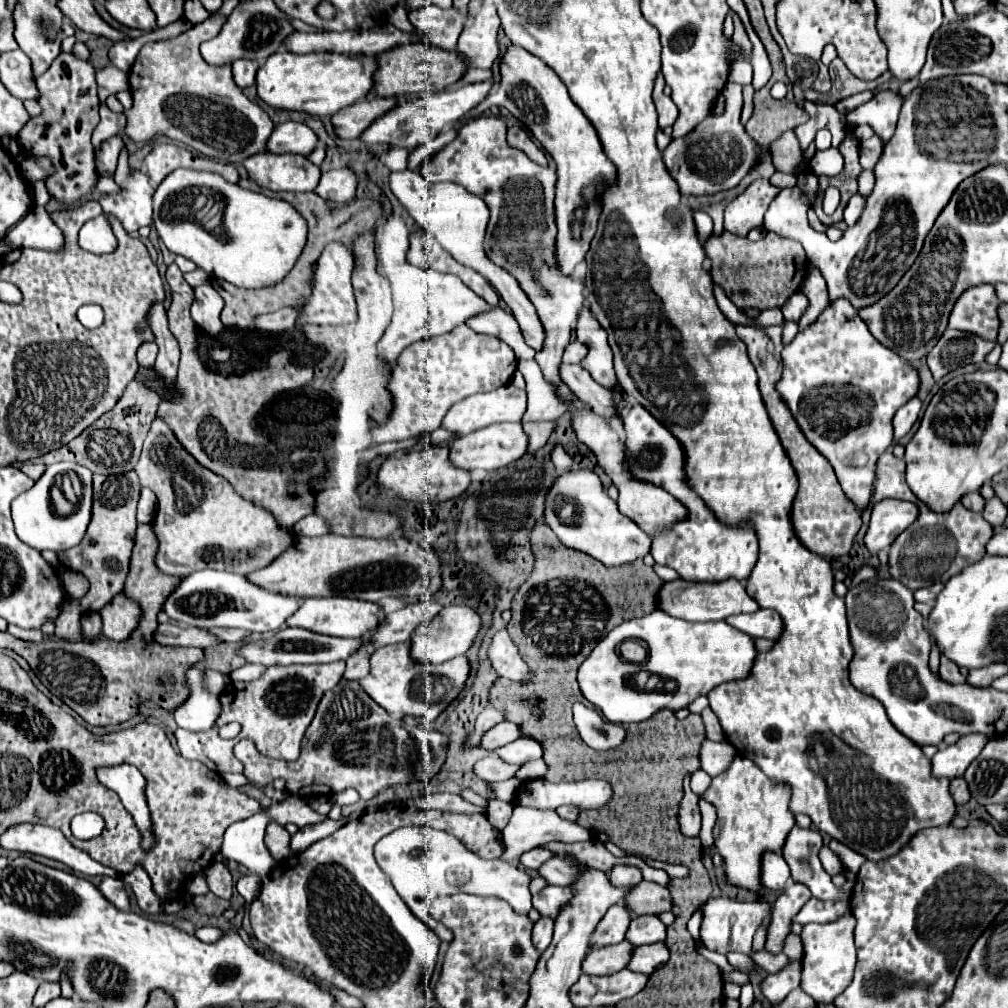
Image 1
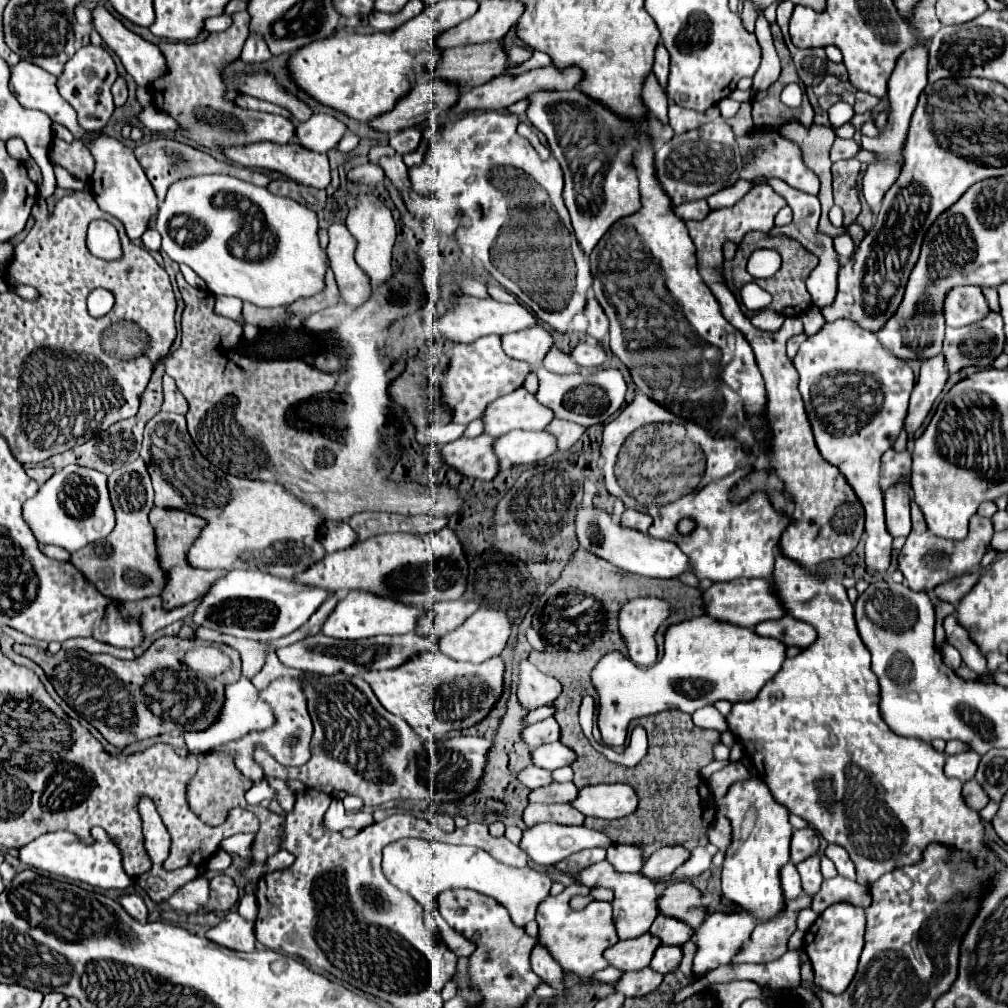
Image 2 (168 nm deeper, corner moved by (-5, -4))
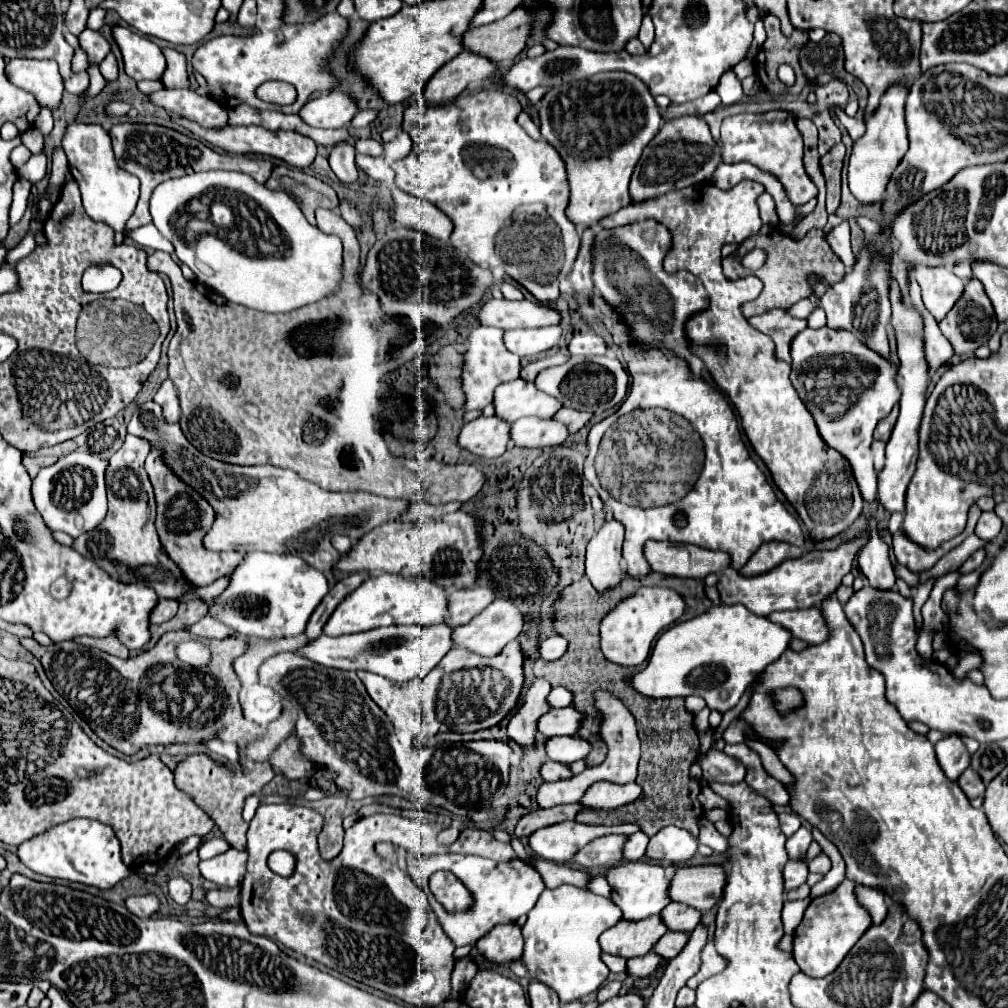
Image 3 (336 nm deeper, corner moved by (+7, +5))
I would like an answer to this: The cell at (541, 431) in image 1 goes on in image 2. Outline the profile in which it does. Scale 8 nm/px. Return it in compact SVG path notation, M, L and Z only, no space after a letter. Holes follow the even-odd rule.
M556 418L546 426L546 432L556 438L558 450L568 450L582 436L584 430L586 428L580 426L580 424L566 422L566 420L556 420Z

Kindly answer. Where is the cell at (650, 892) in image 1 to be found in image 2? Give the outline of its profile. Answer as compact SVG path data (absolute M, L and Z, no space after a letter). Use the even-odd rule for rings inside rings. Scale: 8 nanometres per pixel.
M674 882L662 890L662 896L658 898L660 914L680 918L682 922L688 922L694 930L702 924L706 916L706 906L700 902L700 892L688 884L688 882Z

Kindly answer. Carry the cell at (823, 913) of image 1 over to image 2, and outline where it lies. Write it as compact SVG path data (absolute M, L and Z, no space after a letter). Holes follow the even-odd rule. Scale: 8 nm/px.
M798 912L778 914L776 918L770 918L766 922L760 922L750 942L742 948L742 952L732 960L738 962L774 962L782 954L788 952L788 938L796 932L796 918Z

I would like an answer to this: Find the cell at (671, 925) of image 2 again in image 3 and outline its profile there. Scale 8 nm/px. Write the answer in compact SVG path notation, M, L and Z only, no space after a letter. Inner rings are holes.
M672 903L662 911L662 919L672 931L694 931L702 921L702 911L684 903Z

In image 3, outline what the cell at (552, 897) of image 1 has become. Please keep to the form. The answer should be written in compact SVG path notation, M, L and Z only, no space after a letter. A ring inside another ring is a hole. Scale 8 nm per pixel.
M574 885L546 889L522 927L522 963L528 969L528 977L554 989L560 1003L570 1003L584 995L596 993L610 973L600 957L602 949L598 937L620 919L622 913L618 905L588 889L576 889Z

